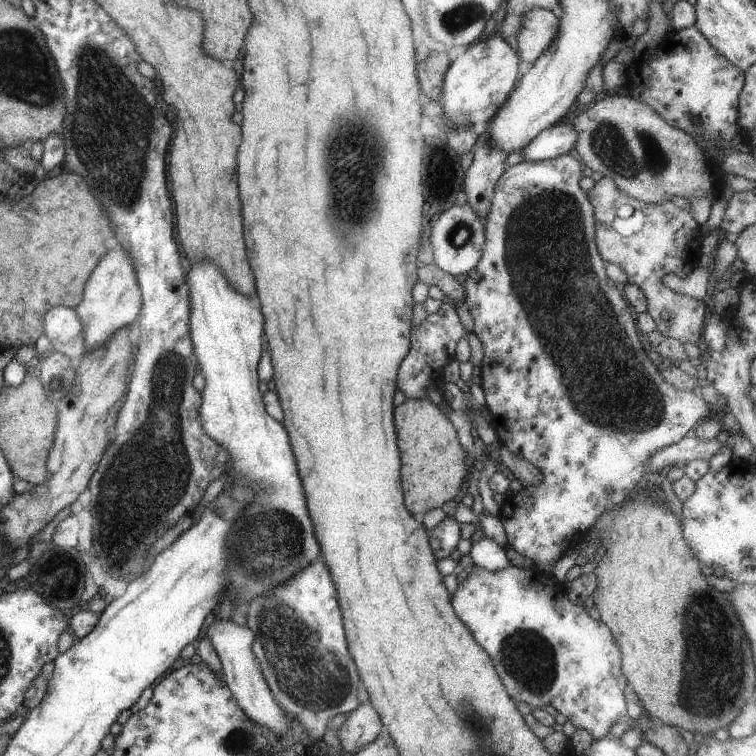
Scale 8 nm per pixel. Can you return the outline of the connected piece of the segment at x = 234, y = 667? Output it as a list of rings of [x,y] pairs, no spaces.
[[[213,615],[206,622],[201,636],[205,636],[215,650],[220,663],[225,686],[229,688],[235,704],[241,708],[241,712],[253,720],[255,724],[269,728],[273,736],[285,736],[289,732],[289,718],[283,714],[283,709],[273,700],[265,678],[260,672],[252,652],[253,633],[246,626],[233,624],[230,618],[217,619]]]

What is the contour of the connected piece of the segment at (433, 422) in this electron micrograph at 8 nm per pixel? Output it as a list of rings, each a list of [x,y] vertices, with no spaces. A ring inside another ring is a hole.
[[[428,398],[425,400],[405,400],[395,406],[395,428],[397,446],[401,452],[401,484],[405,506],[413,514],[425,510],[440,509],[459,490],[468,472],[464,450],[457,440],[451,421],[447,419],[442,406]]]

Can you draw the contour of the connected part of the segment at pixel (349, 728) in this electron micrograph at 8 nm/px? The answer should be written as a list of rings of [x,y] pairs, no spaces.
[[[361,703],[357,708],[347,711],[345,722],[338,728],[341,750],[355,754],[381,732],[381,722],[371,704]]]

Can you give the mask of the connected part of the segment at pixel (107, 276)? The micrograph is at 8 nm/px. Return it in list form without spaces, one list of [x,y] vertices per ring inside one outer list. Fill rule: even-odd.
[[[115,244],[114,249],[107,250],[92,269],[83,289],[81,302],[75,307],[75,312],[83,326],[83,344],[85,352],[99,348],[117,328],[128,326],[138,316],[140,309],[140,290],[135,280],[133,264],[125,250]]]

